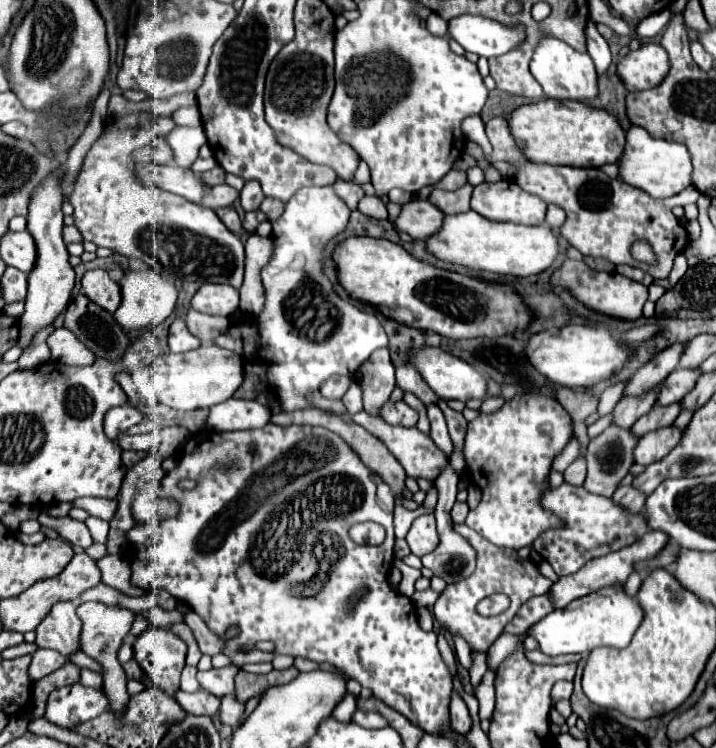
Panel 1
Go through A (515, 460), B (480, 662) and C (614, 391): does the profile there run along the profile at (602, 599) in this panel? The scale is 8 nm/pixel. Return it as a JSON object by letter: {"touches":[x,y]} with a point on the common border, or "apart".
{"A":"apart","B":"apart","C":"apart"}

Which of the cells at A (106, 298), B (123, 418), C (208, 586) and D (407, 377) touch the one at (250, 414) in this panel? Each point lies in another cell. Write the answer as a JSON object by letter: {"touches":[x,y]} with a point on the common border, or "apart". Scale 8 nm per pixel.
{"A":"apart","B":"apart","C":{"touches":[238,430]},"D":"apart"}

